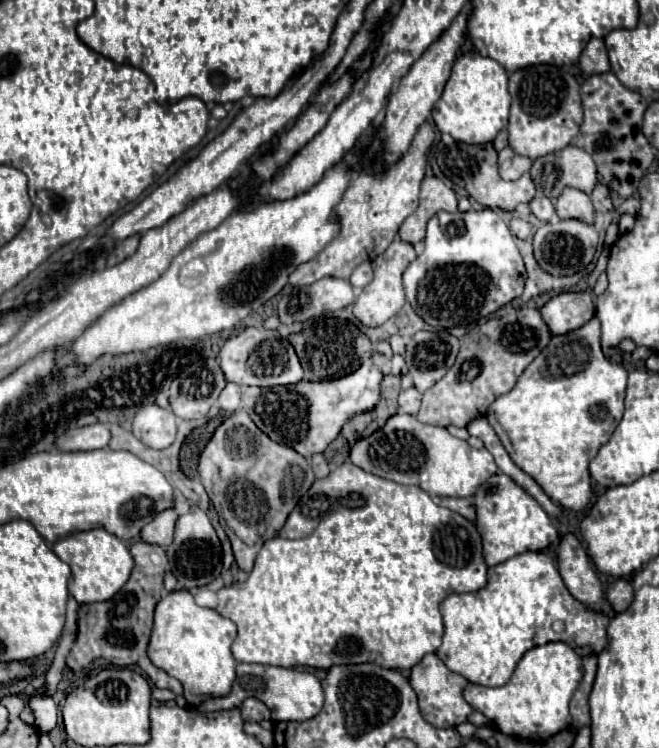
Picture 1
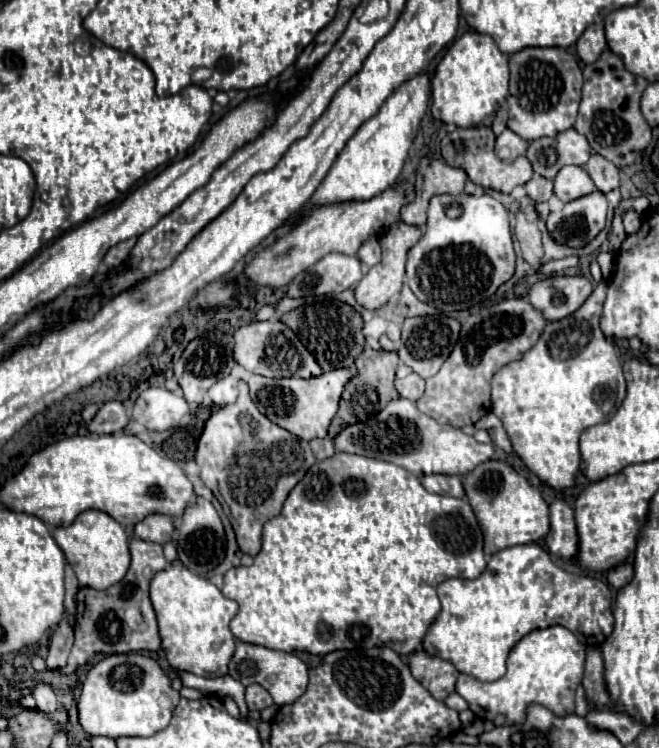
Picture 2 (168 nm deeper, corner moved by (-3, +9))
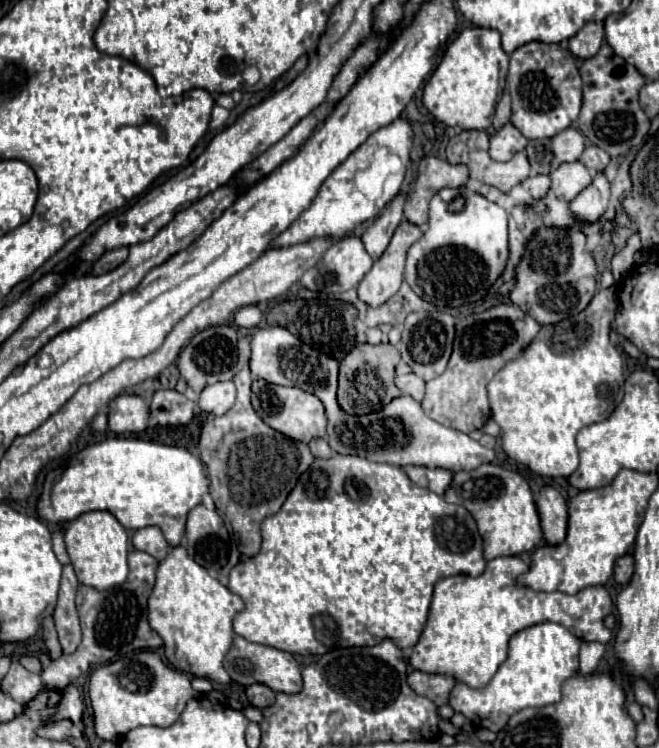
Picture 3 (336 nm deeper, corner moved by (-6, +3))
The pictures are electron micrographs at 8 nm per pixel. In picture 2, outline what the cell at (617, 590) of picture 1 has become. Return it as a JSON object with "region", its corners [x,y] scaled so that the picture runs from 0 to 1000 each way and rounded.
{"region":[[[947,751],[947,754],[941,754],[941,757],[935,757],[935,759],[929,759],[923,765],[923,778],[935,789],[947,786],[950,781],[956,781],[959,773],[962,773],[962,759],[959,759],[956,751]]]}

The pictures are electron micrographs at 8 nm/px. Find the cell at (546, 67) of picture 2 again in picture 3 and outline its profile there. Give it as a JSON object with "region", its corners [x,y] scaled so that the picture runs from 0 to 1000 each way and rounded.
{"region":[[[800,56],[775,72],[775,88],[769,99],[769,118],[775,126],[775,163],[794,182],[836,184],[863,171],[882,144],[882,102],[873,78],[863,67],[851,67],[845,59]]]}

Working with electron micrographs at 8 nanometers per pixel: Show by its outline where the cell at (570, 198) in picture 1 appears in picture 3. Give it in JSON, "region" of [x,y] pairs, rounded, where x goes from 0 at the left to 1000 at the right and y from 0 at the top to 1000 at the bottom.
{"region":[[[876,214],[876,217],[857,217],[851,219],[836,235],[836,254],[848,267],[866,270],[891,246],[897,246],[894,227]]]}

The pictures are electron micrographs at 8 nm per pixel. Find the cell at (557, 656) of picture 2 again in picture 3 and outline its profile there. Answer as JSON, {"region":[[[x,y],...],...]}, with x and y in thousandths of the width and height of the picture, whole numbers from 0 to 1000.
{"region":[[[821,832],[788,842],[772,856],[769,882],[736,920],[712,920],[693,912],[681,928],[681,944],[718,968],[757,979],[769,963],[800,944],[833,944],[851,936],[854,912],[879,893],[882,856],[851,834]]]}

